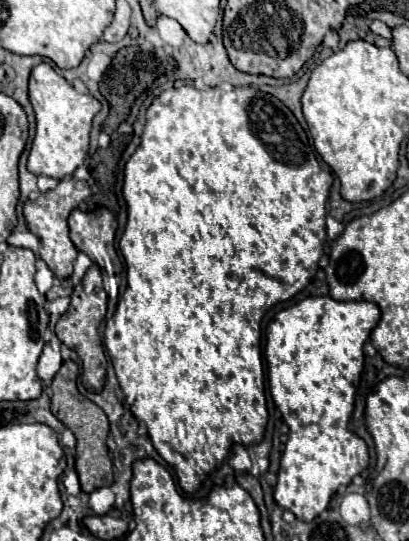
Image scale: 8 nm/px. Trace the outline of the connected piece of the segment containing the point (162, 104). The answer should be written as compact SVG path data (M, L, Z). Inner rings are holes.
M180 86L180 88L164 90L160 96L156 96L152 100L152 104L146 110L146 126L144 126L144 132L142 132L142 142L136 148L136 152L130 156L130 160L126 162L126 166L124 166L124 186L122 186L122 194L124 194L124 200L128 204L128 224L126 224L126 230L124 230L118 246L120 246L120 252L122 252L124 262L126 262L128 286L126 286L124 296L118 302L116 316L112 316L112 320L107 321L106 330L104 330L104 346L108 356L112 358L112 364L114 364L114 370L116 370L121 391L126 396L126 402L130 404L130 410L134 412L134 416L140 422L146 424L148 436L152 438L154 448L174 468L182 490L188 492L188 494L192 494L192 492L196 492L200 488L200 484L204 482L204 476L208 476L214 468L220 468L222 466L222 462L228 458L230 446L234 446L234 444L250 446L250 444L260 442L262 436L264 436L264 428L266 428L266 420L268 420L268 410L266 410L266 396L264 396L264 368L262 368L262 350L260 350L260 322L262 322L262 316L266 314L266 310L270 310L278 302L284 302L284 300L292 298L294 294L298 294L300 290L304 290L310 284L310 280L314 278L314 274L318 270L318 260L320 260L320 256L324 252L324 242L326 242L326 202L328 202L330 186L332 186L332 174L328 170L324 170L322 164L318 162L316 150L308 142L308 136L302 130L302 126L298 124L296 116L288 110L288 106L284 106L278 98L274 98L274 96L266 94L266 92L260 92L260 90L250 88L250 86L240 86L240 88L232 88L232 90L224 90L224 88L198 90L194 86Z

